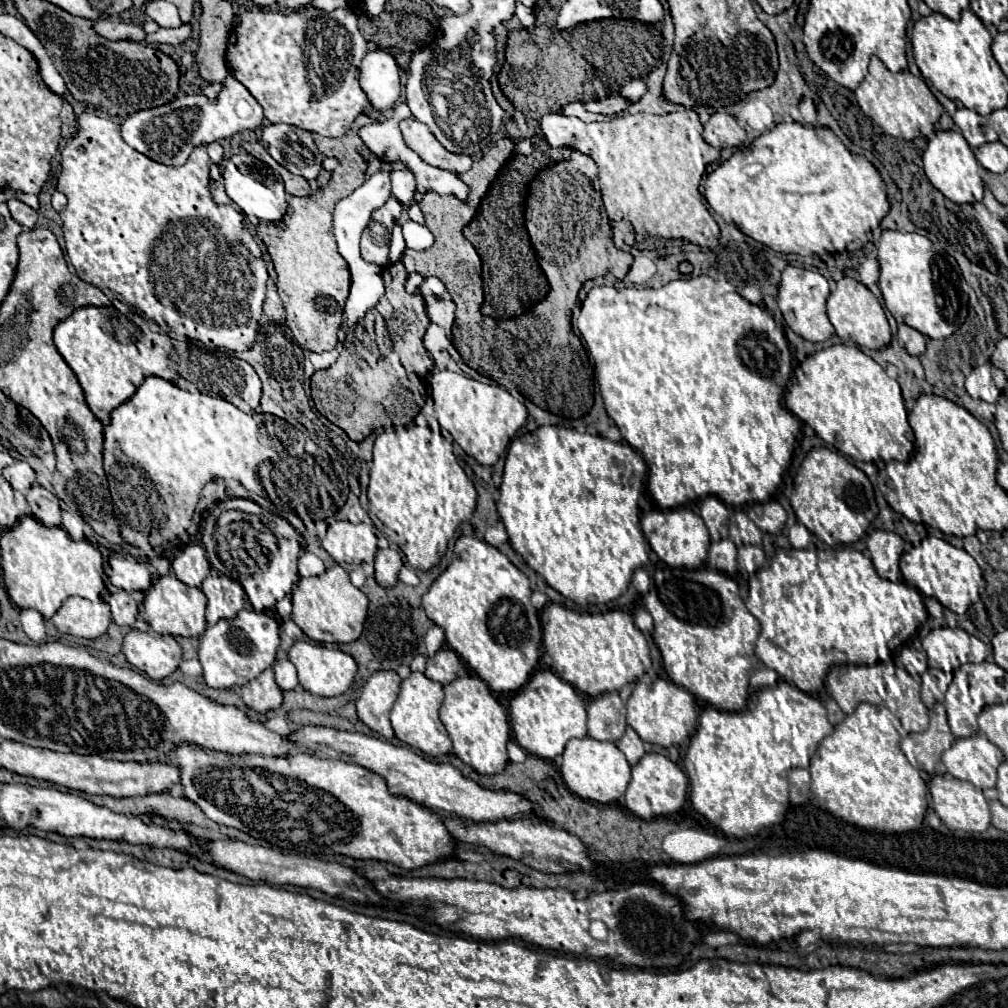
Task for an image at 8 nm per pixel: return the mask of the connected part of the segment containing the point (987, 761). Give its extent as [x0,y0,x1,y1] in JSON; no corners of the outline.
[941,735,1003,789]

